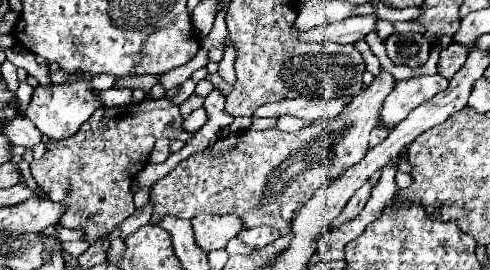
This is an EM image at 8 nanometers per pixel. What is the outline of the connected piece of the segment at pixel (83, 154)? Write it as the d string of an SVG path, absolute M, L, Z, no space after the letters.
M167 98L143 100L119 108L103 106L75 136L49 142L45 156L31 162L31 174L53 202L69 206L59 224L65 228L79 228L85 232L87 242L97 242L119 222L129 218L135 212L131 182L147 164L153 144L159 138L186 142L193 136L183 130L182 120L179 108Z

